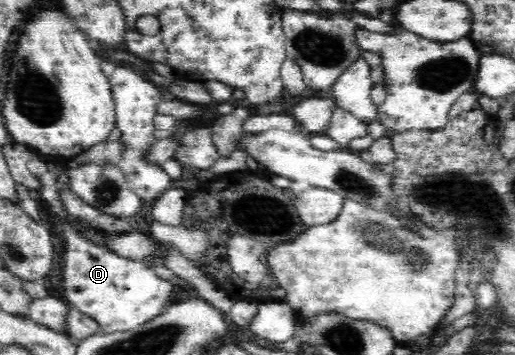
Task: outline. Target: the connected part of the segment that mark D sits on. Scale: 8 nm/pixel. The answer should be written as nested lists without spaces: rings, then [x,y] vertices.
[[[42,177],[40,195],[46,199],[66,240],[63,286],[66,301],[89,315],[99,325],[99,333],[116,333],[134,329],[160,316],[170,305],[172,283],[158,277],[142,260],[128,260],[112,250],[88,240],[68,223],[68,213],[60,199],[58,184]]]

